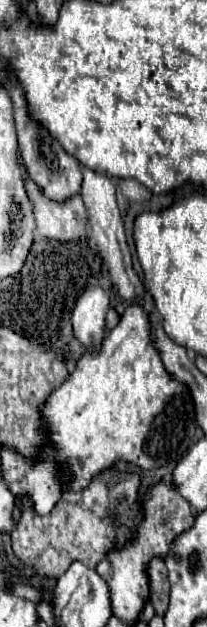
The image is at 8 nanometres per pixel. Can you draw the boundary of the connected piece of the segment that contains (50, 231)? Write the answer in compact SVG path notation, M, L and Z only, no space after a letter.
M18 151L18 163L22 165L24 187L30 197L30 203L34 207L36 231L40 233L40 237L42 239L58 239L58 241L84 239L86 237L86 207L82 203L80 193L72 195L66 201L52 201L30 179L20 151Z

